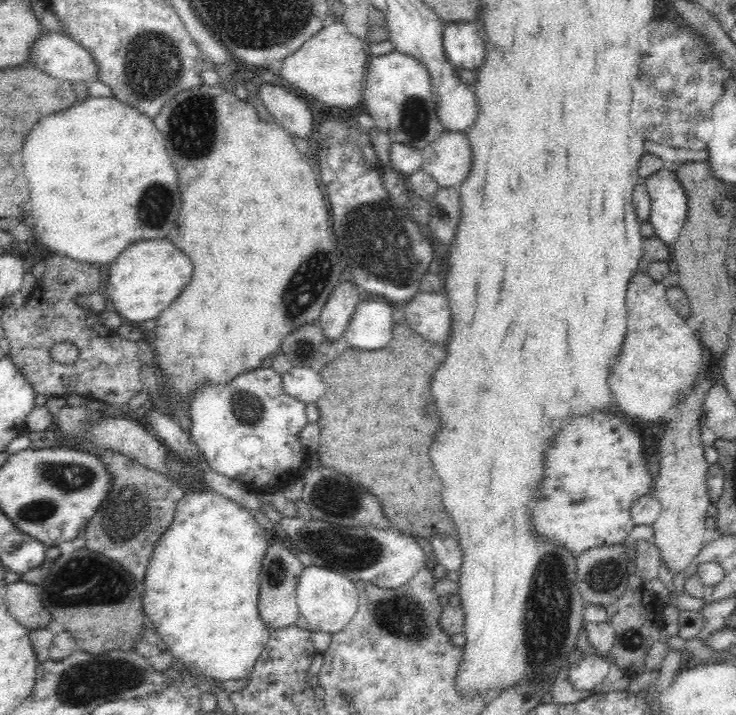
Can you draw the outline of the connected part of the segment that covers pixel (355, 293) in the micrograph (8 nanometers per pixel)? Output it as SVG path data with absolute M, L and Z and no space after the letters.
M340 282L324 303L319 323L325 338L338 340L346 332L352 314L360 300L361 291L356 284Z

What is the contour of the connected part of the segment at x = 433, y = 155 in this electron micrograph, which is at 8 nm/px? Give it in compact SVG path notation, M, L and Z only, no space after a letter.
M445 131L423 148L421 169L440 187L458 187L471 164L471 148L464 132Z

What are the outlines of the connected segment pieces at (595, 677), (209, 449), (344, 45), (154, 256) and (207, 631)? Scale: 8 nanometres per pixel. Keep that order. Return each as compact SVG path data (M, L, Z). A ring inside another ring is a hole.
M590 654L577 665L573 665L566 673L570 682L578 690L592 691L606 678L611 661L606 657Z
M272 367L253 368L239 372L228 384L202 384L194 390L187 414L190 416L189 436L204 454L206 462L218 474L243 483L253 490L276 490L287 486L300 472L309 456L299 444L299 432L306 426L306 403L292 399L282 389L283 377Z
M327 21L310 40L306 40L296 52L284 58L278 75L279 82L298 94L314 96L314 100L326 106L352 108L363 98L368 57L366 44L348 32L343 22Z
M140 240L132 246L128 246L108 268L108 282L104 290L104 297L109 309L120 316L123 322L142 326L145 321L157 319L167 306L184 290L192 274L192 264L186 254L182 254L176 246L172 246L168 240Z
M187 491L177 502L172 522L150 557L141 602L147 625L169 648L176 666L190 665L221 681L252 674L270 634L258 612L259 578L269 544L252 511L218 491Z

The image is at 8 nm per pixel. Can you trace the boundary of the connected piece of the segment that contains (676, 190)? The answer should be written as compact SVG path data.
M671 165L662 167L642 181L648 189L651 200L649 222L654 227L654 236L659 238L666 247L672 249L675 240L680 236L687 217L687 198L682 185L675 177Z

